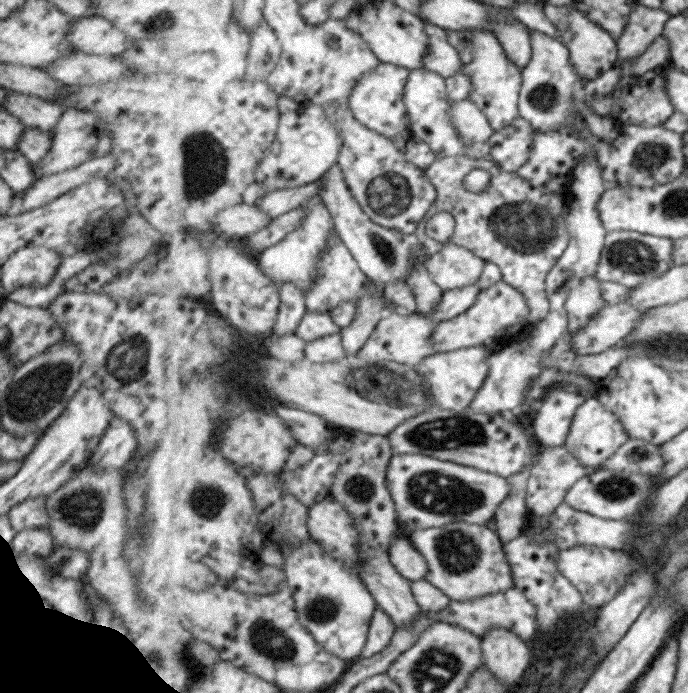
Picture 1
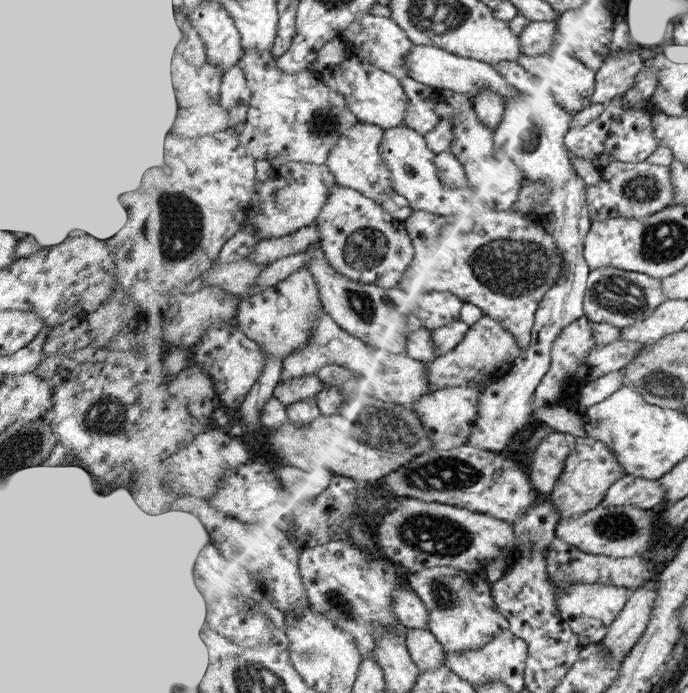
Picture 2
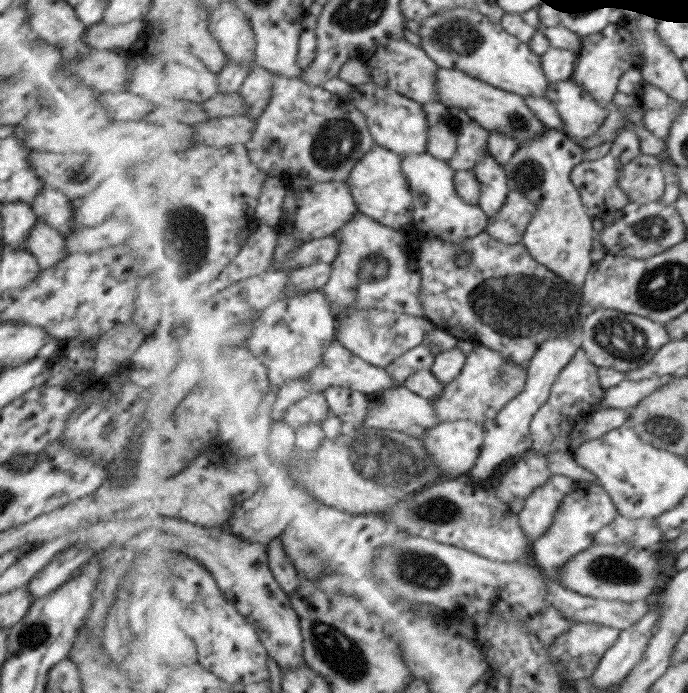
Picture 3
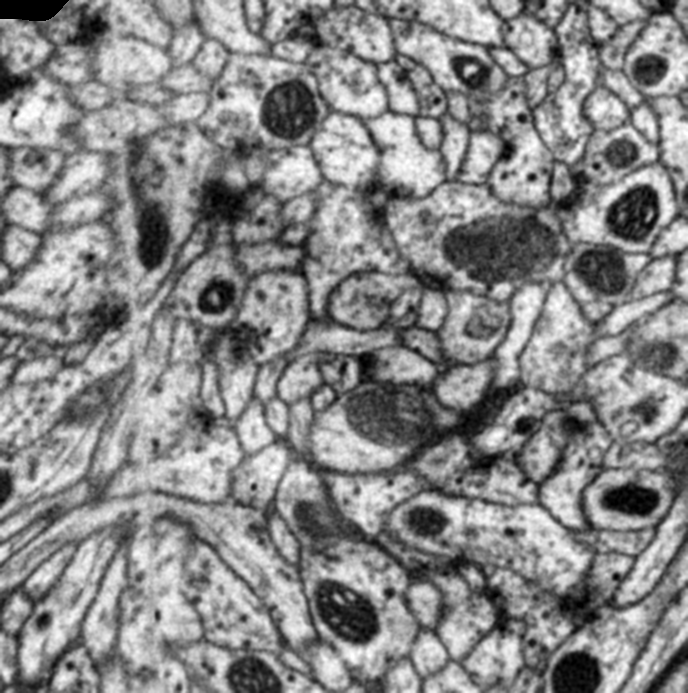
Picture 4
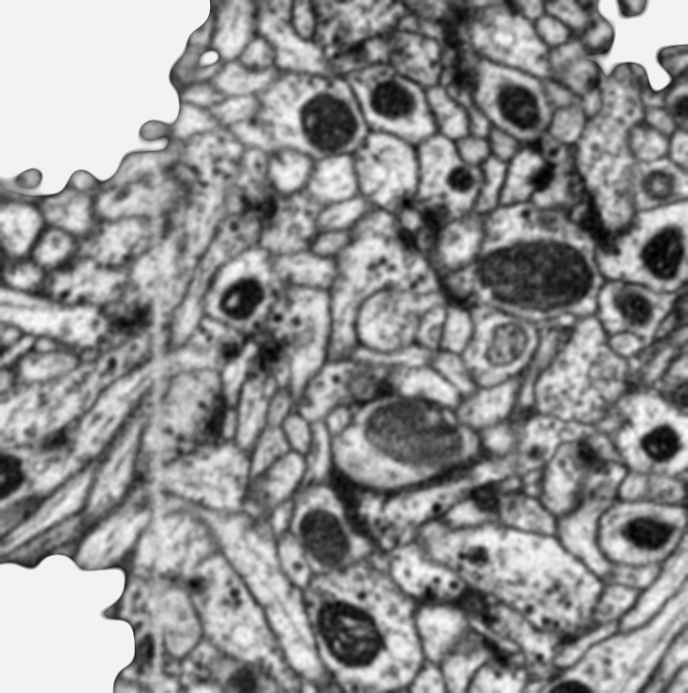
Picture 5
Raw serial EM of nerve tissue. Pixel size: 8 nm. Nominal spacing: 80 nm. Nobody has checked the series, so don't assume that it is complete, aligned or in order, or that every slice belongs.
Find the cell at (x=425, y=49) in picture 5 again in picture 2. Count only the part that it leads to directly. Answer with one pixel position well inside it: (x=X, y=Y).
(x=379, y=40)

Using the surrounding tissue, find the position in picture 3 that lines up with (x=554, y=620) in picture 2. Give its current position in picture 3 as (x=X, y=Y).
(x=536, y=659)

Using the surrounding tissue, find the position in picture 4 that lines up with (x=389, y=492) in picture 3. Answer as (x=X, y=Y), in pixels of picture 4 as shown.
(x=383, y=449)

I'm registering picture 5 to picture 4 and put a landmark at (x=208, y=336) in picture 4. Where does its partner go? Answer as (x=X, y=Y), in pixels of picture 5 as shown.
(x=228, y=341)

